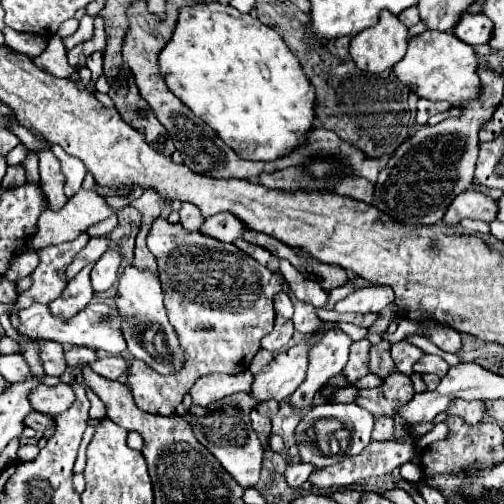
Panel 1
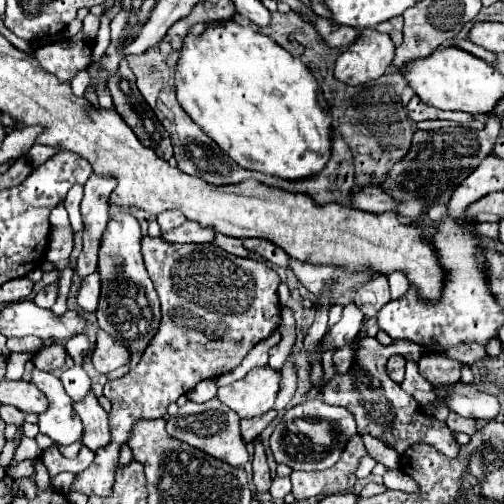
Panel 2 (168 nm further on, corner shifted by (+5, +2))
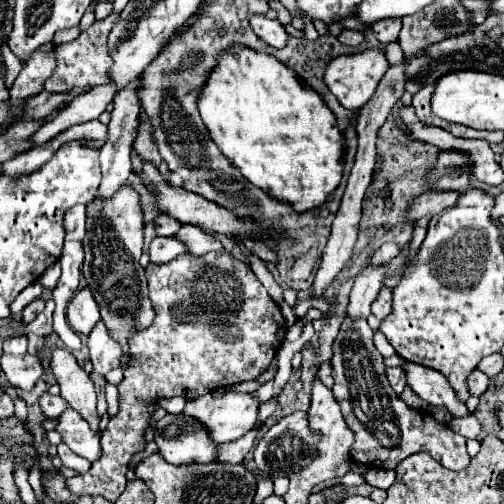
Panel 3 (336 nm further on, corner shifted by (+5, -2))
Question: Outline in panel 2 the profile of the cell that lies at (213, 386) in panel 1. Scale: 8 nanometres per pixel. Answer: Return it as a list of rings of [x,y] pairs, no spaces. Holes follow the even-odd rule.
[[[204,379],[204,381],[200,381],[200,383],[188,393],[188,399],[196,401],[196,403],[202,403],[202,401],[208,401],[208,399],[216,397],[216,391],[218,391],[216,379]]]

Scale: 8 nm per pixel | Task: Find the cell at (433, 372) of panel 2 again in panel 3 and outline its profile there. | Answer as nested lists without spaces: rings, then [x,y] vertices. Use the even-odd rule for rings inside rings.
[[[472,371],[472,375],[468,377],[468,387],[470,387],[470,395],[476,395],[476,397],[480,397],[484,391],[486,391],[486,387],[488,387],[488,383],[490,383],[490,379],[482,373],[482,371]]]

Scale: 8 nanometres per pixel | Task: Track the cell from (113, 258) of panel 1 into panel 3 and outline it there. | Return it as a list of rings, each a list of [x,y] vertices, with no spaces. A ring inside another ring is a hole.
[[[88,287],[80,289],[74,295],[74,299],[70,301],[70,305],[66,309],[66,319],[68,319],[70,327],[80,335],[88,335],[92,331],[92,327],[100,321],[98,305],[96,305],[92,293],[88,291]]]

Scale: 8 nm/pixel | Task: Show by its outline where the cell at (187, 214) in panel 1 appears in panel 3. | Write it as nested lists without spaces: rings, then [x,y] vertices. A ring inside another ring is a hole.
[[[158,215],[154,219],[154,227],[156,227],[156,233],[162,235],[162,237],[170,237],[174,235],[178,229],[180,229],[180,223],[170,219],[170,215]]]

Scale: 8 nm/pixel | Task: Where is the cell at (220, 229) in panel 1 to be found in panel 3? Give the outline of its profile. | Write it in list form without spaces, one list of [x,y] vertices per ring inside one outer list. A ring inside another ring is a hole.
[[[156,237],[152,243],[150,243],[150,263],[154,265],[162,265],[162,263],[168,263],[170,259],[174,259],[176,255],[182,255],[186,253],[186,245],[172,239],[172,237]]]

